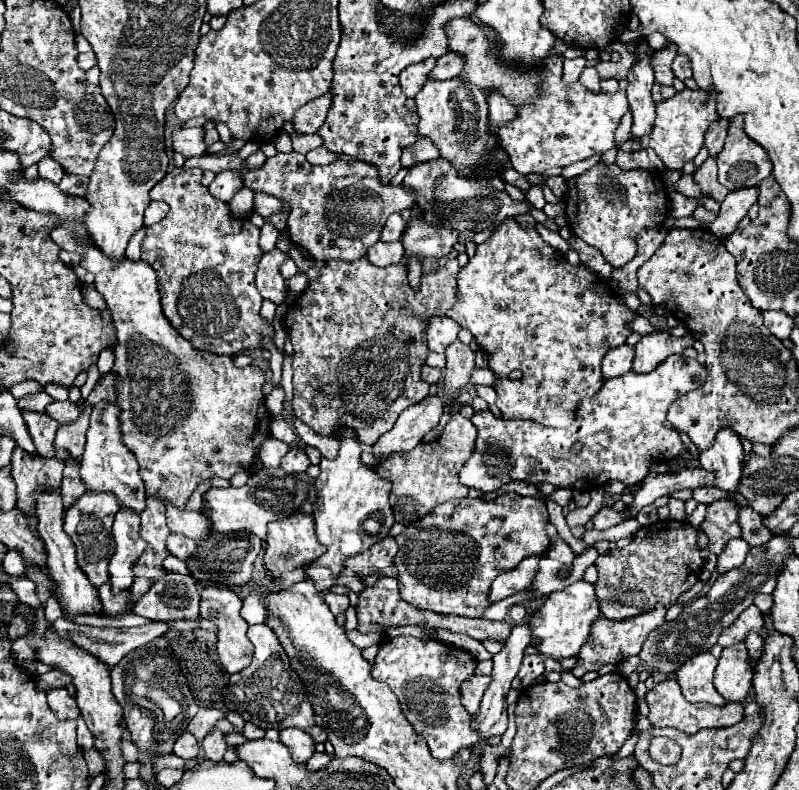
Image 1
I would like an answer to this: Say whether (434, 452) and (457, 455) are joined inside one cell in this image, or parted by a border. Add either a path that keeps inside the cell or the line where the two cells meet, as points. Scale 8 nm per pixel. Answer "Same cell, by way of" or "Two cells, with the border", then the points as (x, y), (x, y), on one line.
Same cell, by way of (445, 457)

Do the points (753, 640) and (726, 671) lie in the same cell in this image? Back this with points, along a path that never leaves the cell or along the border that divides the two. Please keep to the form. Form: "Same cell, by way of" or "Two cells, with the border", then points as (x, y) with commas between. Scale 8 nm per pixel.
Two cells, with the border (744, 641), (745, 645), (747, 646), (750, 658), (752, 658), (752, 664), (754, 664)

